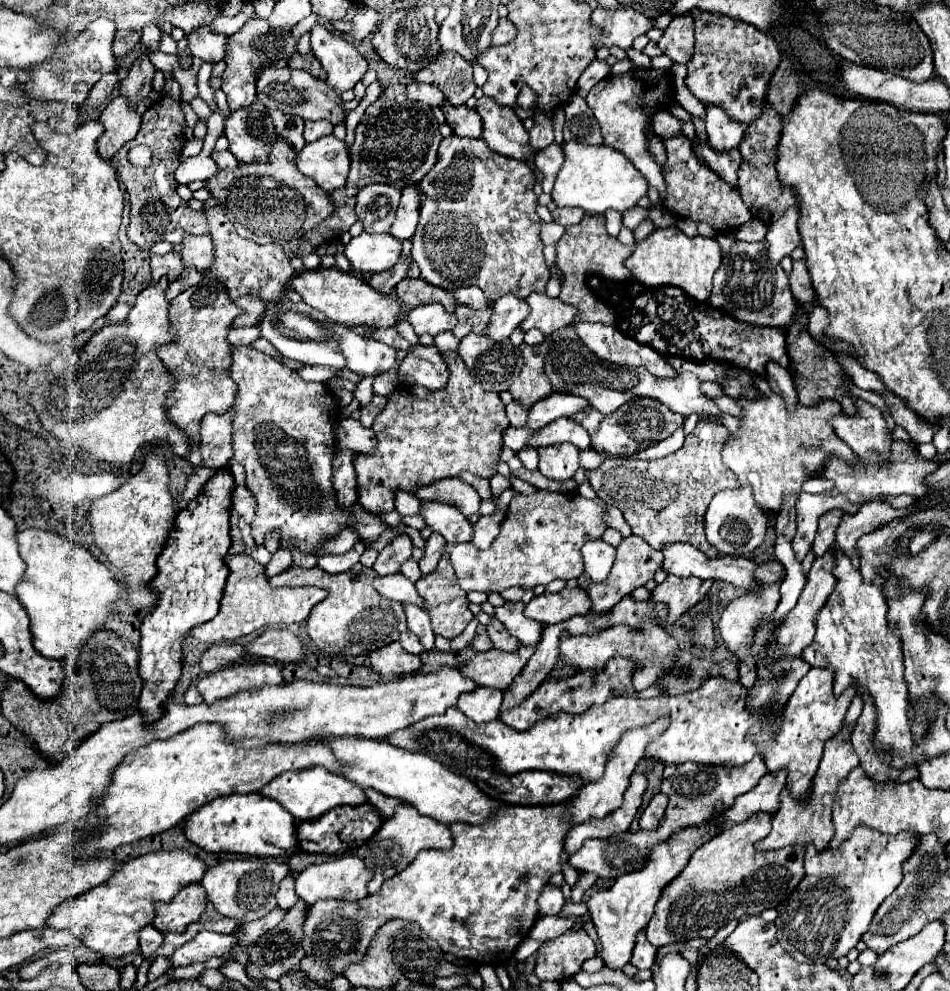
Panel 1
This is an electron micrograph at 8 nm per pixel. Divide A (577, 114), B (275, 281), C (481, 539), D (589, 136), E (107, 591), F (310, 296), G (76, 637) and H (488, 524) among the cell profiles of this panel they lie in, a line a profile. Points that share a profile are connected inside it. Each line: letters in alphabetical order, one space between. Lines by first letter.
A D
B
C H
E G
F

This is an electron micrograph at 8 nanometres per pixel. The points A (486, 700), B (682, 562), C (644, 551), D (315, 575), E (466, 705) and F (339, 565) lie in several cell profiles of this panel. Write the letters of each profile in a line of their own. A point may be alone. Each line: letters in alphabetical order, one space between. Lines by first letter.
A E
B
C
D
F

